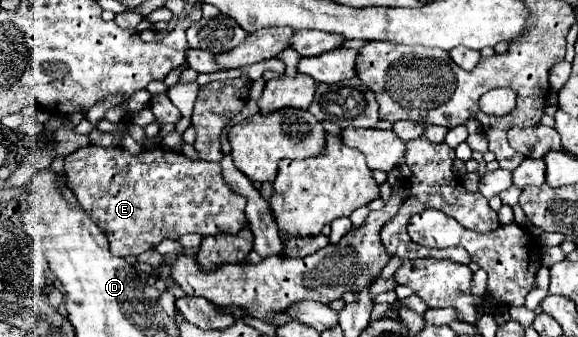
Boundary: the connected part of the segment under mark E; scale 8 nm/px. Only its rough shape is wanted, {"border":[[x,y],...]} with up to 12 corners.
{"border":[[88,145],[64,173],[116,257],[236,235],[220,163]]}

